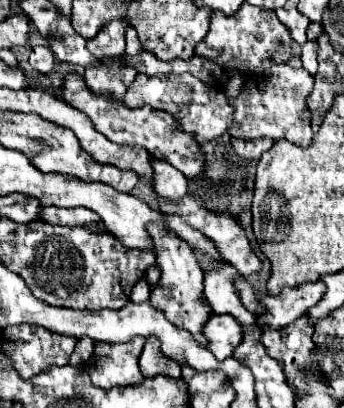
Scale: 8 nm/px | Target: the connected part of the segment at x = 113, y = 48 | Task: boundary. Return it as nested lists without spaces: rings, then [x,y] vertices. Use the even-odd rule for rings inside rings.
[[[124,18],[106,22],[104,30],[100,30],[100,34],[96,34],[96,38],[92,38],[92,40],[86,42],[88,50],[98,60],[126,56],[126,52],[124,52],[126,50],[126,40],[124,40],[126,28],[128,28],[128,22]]]

